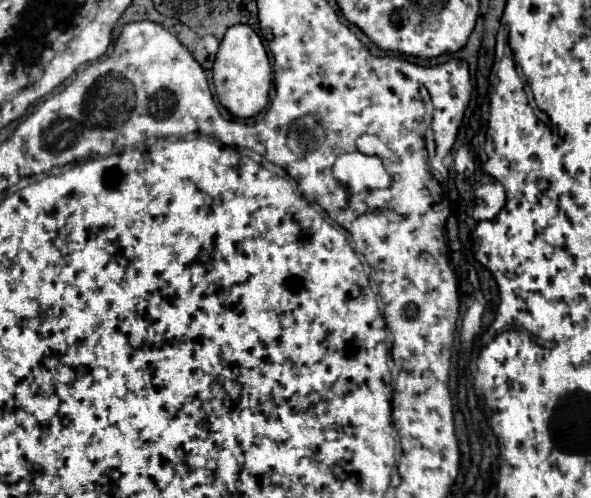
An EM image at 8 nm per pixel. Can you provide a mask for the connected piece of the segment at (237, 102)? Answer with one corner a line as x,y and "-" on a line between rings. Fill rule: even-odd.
235,24
225,32
213,64
213,86
221,106
237,118
251,118
267,106
271,90
271,64
261,38
251,26

